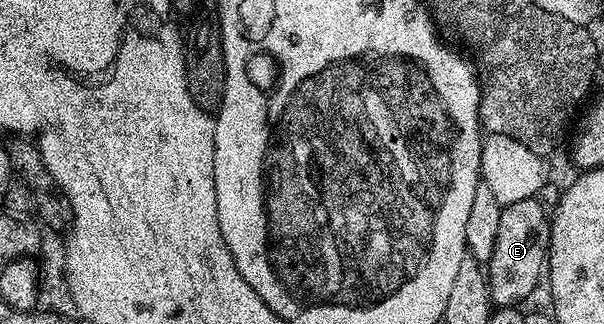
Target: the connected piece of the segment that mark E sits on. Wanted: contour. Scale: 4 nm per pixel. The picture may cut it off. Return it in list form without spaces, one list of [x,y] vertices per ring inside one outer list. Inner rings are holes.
[[[532,198],[514,204],[507,205],[501,209],[499,218],[499,234],[495,234],[495,250],[493,256],[487,262],[487,279],[489,281],[489,298],[497,306],[517,306],[525,300],[537,288],[537,283],[542,283],[543,273],[547,268],[547,257],[549,255],[549,225],[551,223],[550,213],[546,205],[540,199]]]

